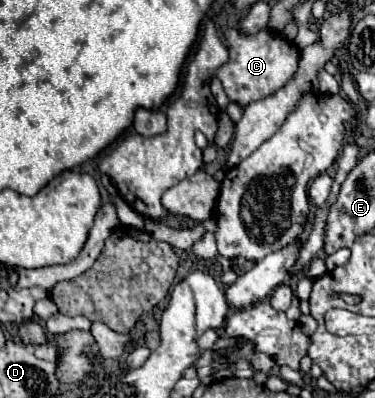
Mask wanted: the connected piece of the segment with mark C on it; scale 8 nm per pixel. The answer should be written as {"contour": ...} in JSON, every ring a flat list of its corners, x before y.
{"contour":[[229,28,225,30,225,42,229,44,229,60,221,66,221,70,217,70,215,76,221,80,229,100,239,106,273,94,277,88,287,84,297,70,297,46,289,44,289,40,285,40,281,34,273,36,271,30,243,34,239,28]]}

